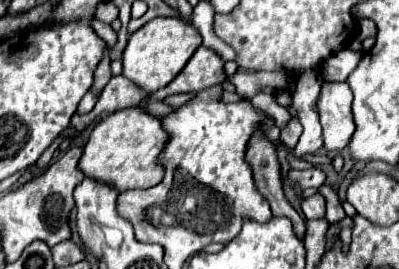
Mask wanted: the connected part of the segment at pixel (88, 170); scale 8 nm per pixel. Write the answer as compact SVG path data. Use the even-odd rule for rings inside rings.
M128 106L108 114L100 120L90 134L84 154L80 158L80 170L86 176L112 184L116 190L128 188L152 188L162 182L164 166L160 164L160 154L168 142L170 134L162 128L162 120L144 112L142 106Z

